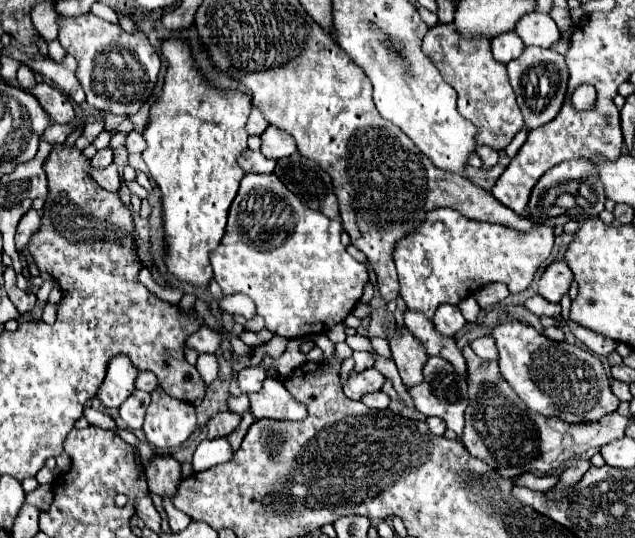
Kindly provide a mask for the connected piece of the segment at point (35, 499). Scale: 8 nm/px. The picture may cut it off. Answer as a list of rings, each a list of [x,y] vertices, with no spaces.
[[[38,486],[34,492],[26,494],[26,502],[36,506],[38,510],[48,510],[52,500],[54,500],[54,496],[52,496],[52,488],[50,486]]]

